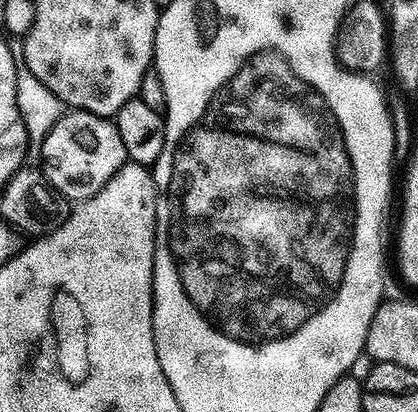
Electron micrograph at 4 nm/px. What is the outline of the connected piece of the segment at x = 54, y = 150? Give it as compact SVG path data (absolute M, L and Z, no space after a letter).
M79 110L65 111L39 148L41 158L48 163L48 168L43 169L44 177L69 202L88 200L98 194L128 160L122 134L118 134L115 123L109 117Z

